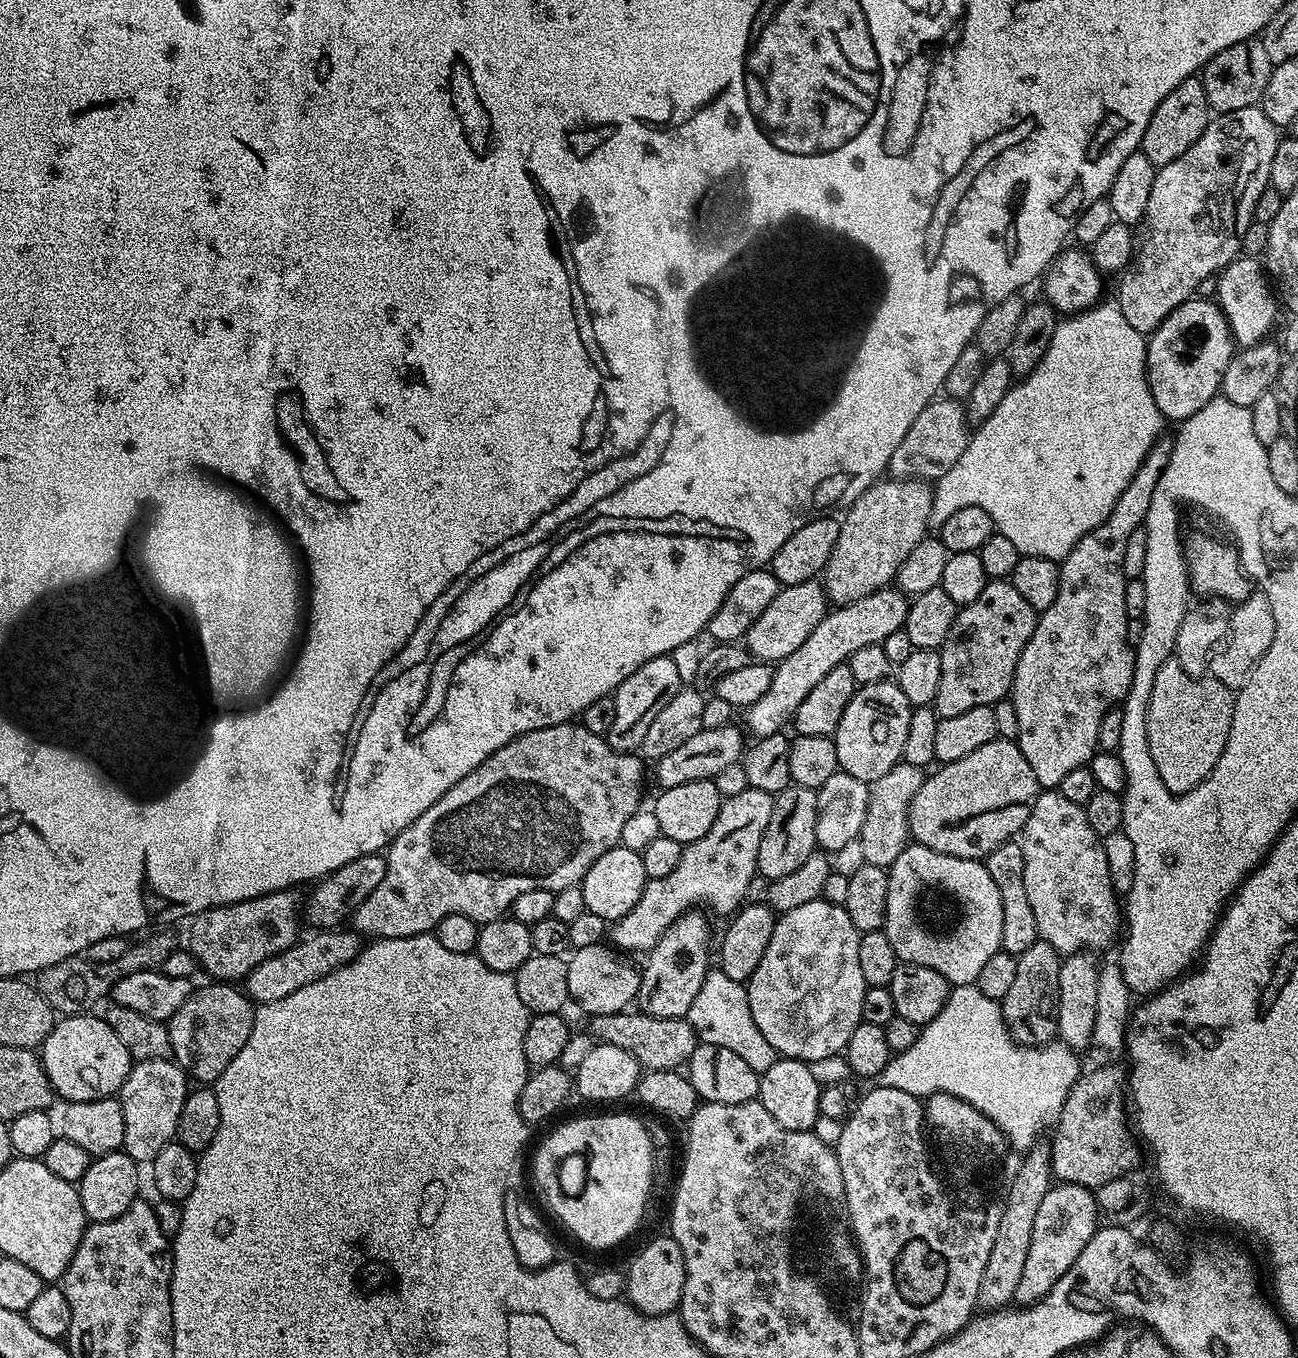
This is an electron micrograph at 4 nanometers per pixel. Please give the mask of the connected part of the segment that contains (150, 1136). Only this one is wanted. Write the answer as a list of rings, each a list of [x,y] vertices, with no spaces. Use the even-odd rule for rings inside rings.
[[[171,1059],[137,1060],[133,1063],[126,1082],[118,1093],[122,1118],[126,1118],[126,1134],[122,1150],[131,1160],[151,1162],[158,1154],[158,1150],[162,1150],[162,1146],[176,1140],[178,1114],[182,1114],[182,1106],[189,1091],[189,1077],[184,1069]]]

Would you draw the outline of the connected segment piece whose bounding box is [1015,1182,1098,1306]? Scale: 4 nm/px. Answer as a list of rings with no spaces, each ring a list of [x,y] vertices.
[[[1056,1182],[1046,1198],[1042,1198],[1042,1206],[1038,1206],[1038,1214],[1034,1217],[1034,1231],[1030,1233],[1030,1251],[1026,1254],[1022,1282],[1018,1282],[1017,1305],[1036,1304],[1043,1296],[1050,1294],[1054,1282],[1058,1282],[1058,1278],[1074,1266],[1074,1258],[1086,1250],[1086,1242],[1090,1242],[1098,1227],[1098,1207],[1093,1193],[1093,1189],[1077,1184]]]

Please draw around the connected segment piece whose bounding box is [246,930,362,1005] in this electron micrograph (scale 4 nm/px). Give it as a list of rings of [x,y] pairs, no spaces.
[[[316,930],[295,944],[291,944],[285,952],[266,958],[246,977],[246,992],[257,1005],[278,1002],[294,990],[302,986],[310,986],[310,982],[318,982],[318,978],[326,978],[335,968],[341,968],[356,959],[362,947],[362,940],[355,931],[349,930]]]

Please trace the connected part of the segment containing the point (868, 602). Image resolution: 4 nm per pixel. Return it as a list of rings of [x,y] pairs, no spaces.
[[[889,586],[879,588],[874,594],[866,594],[866,598],[858,598],[858,602],[833,607],[824,615],[822,622],[814,626],[810,638],[806,638],[806,642],[802,642],[794,654],[775,665],[766,694],[762,694],[762,698],[758,698],[758,702],[751,704],[743,713],[743,727],[748,732],[752,731],[751,735],[756,738],[784,732],[791,725],[792,717],[798,706],[802,706],[806,694],[810,694],[814,685],[824,675],[830,674],[834,666],[847,664],[854,650],[862,650],[862,646],[883,644],[886,638],[890,638],[890,634],[903,629],[909,603],[909,597],[905,593]]]

